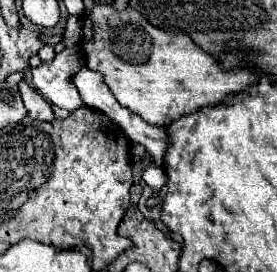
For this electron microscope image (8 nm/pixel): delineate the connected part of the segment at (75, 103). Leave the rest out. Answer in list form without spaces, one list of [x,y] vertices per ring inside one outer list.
[[[65,48],[55,56],[53,62],[31,68],[31,84],[47,102],[73,112],[83,106],[83,102],[71,78],[83,66],[85,56],[81,48]]]

